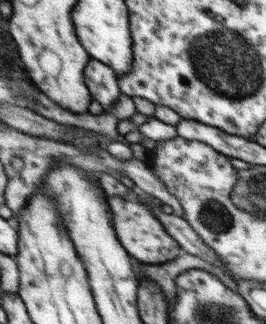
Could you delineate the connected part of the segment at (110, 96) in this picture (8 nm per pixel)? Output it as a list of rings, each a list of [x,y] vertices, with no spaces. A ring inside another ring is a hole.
[[[92,58],[83,74],[93,99],[102,105],[104,111],[112,110],[122,95],[116,73],[108,65]]]

